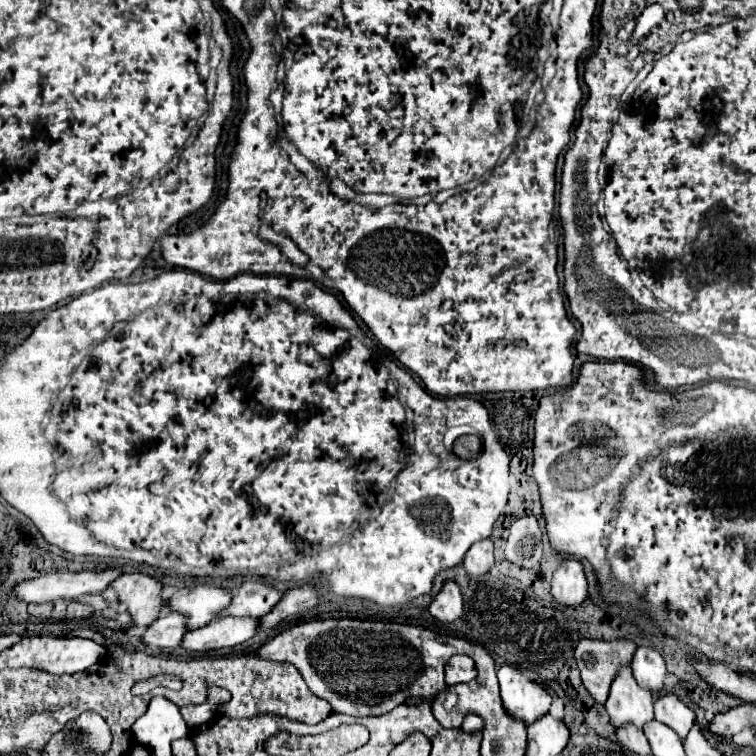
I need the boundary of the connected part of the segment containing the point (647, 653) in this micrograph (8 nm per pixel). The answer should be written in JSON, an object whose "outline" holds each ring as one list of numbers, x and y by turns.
{"outline":[[639,646,633,654,631,668,633,668,633,676,639,682,639,686,645,686,649,690,663,688,667,670,665,670,665,660,661,658,661,654,657,650]]}

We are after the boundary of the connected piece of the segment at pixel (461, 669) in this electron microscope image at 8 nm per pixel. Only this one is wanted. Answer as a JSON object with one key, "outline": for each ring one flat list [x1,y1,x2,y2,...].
{"outline":[[455,654,449,658,445,666,445,682,447,684,459,684,459,682,469,682,477,676,475,662,465,656,465,654]]}

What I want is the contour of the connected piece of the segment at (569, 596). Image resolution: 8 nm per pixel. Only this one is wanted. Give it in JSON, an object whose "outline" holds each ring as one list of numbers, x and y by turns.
{"outline":[[567,558,559,564,559,568,553,574,551,594,567,608,581,606,581,602,587,598,587,578,579,560]]}

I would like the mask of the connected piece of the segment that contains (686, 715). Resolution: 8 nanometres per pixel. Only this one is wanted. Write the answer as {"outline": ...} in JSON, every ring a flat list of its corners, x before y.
{"outline":[[671,692,661,694,659,698,655,698,653,708,655,708,655,720,673,728,681,740,687,736,687,732,693,726,695,712,687,704,683,704,675,694]]}

